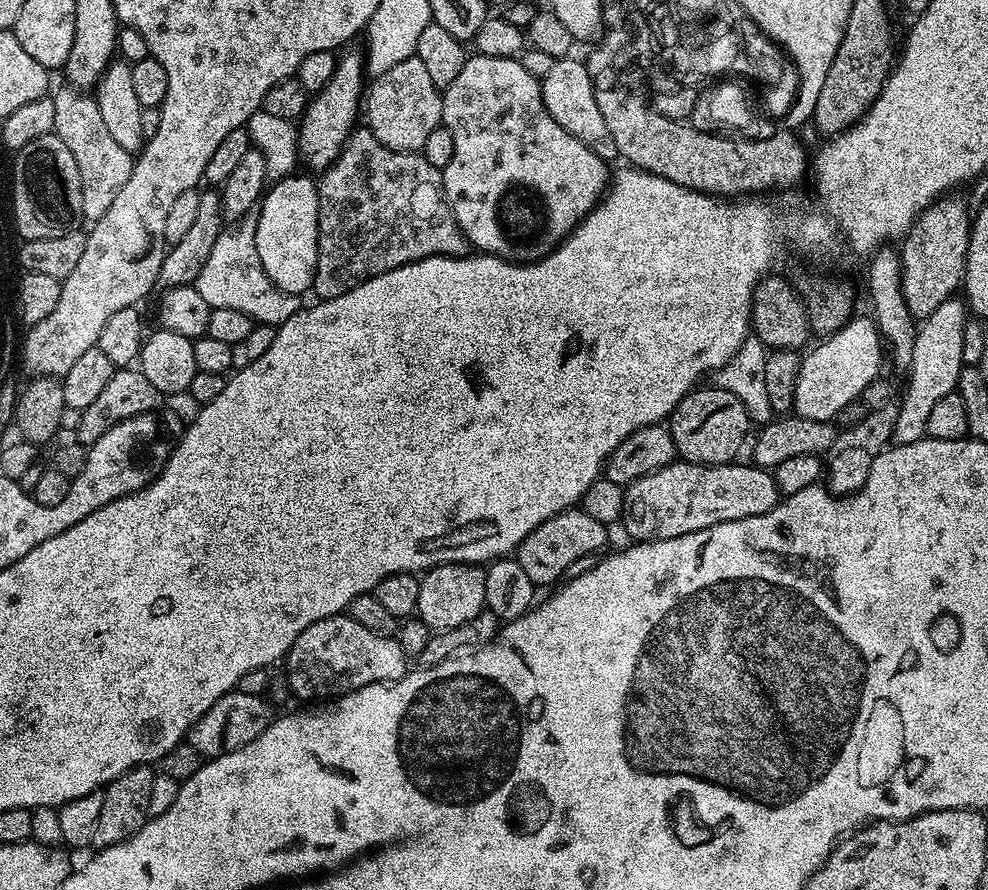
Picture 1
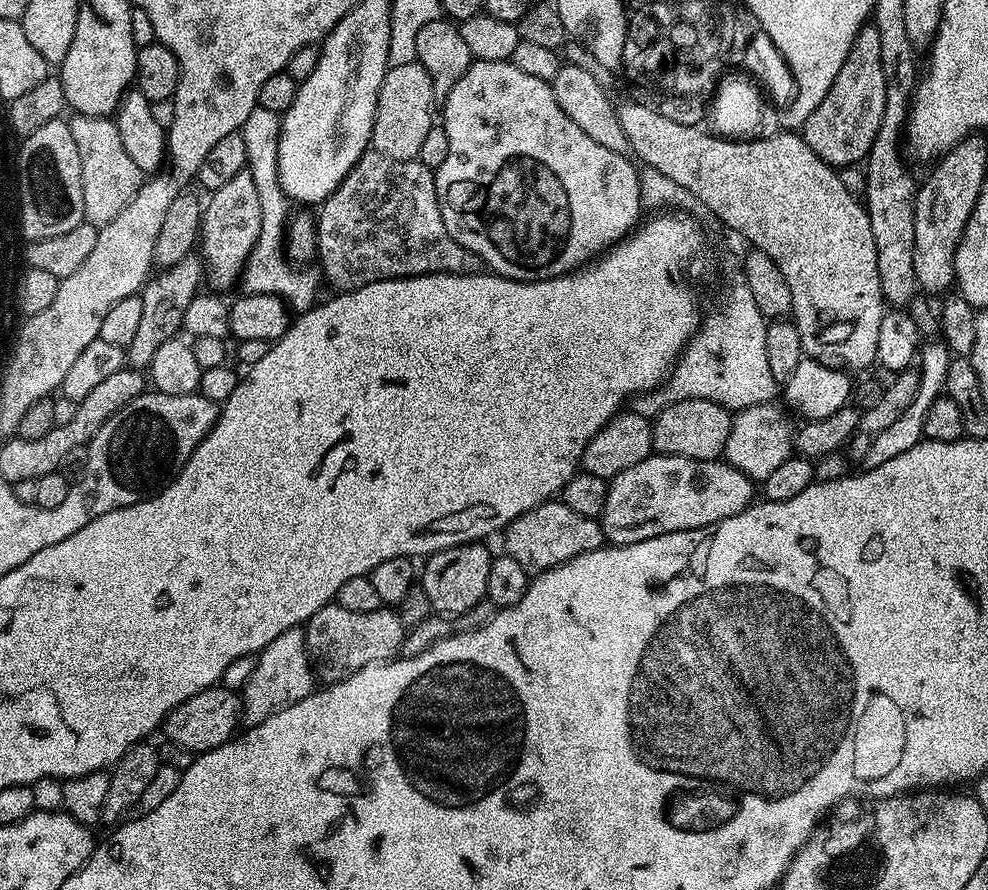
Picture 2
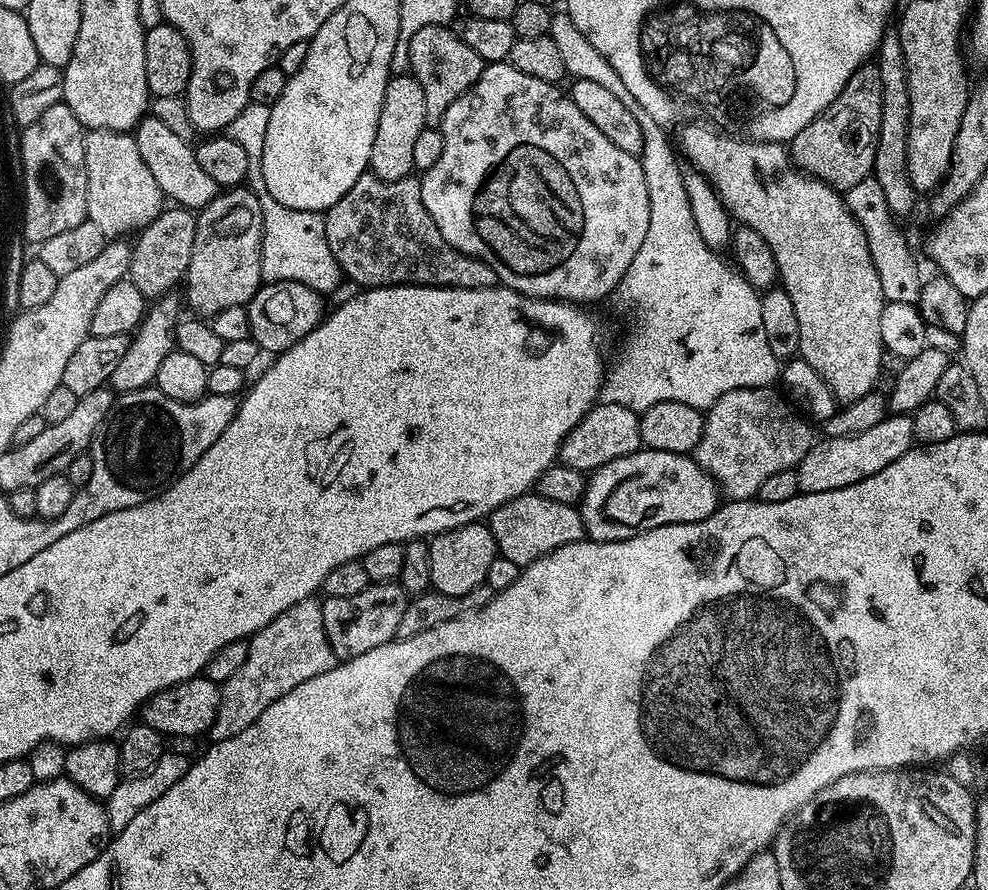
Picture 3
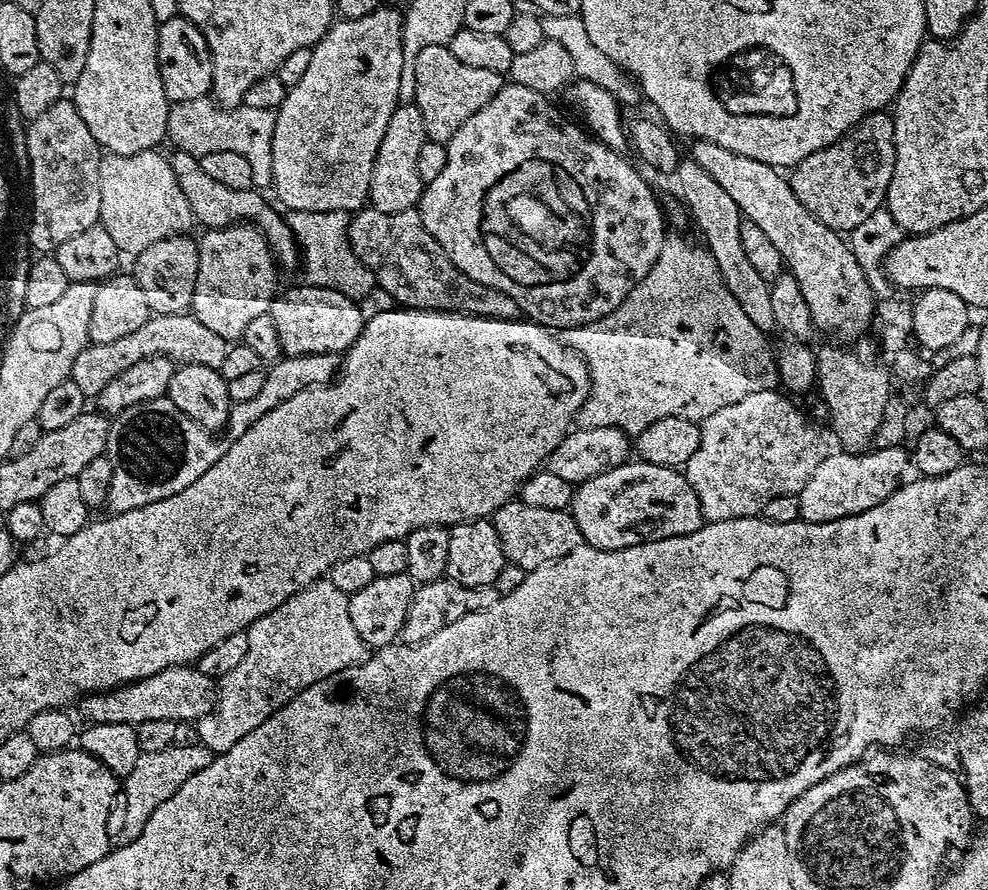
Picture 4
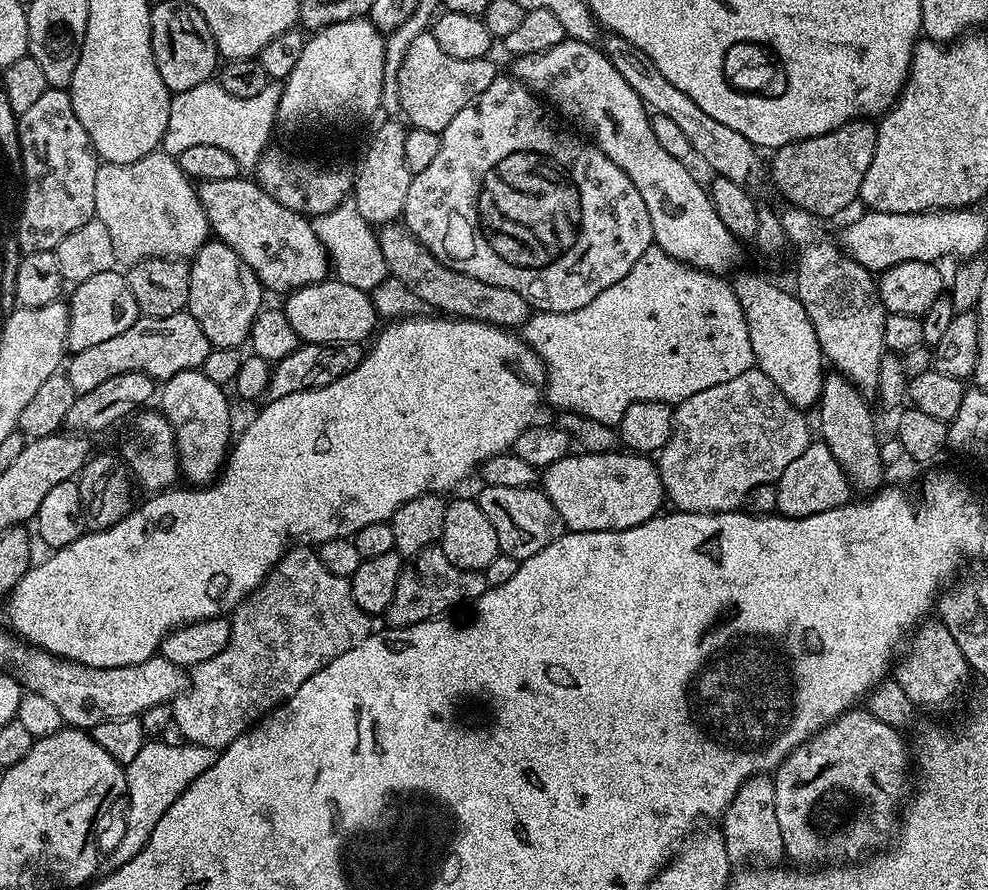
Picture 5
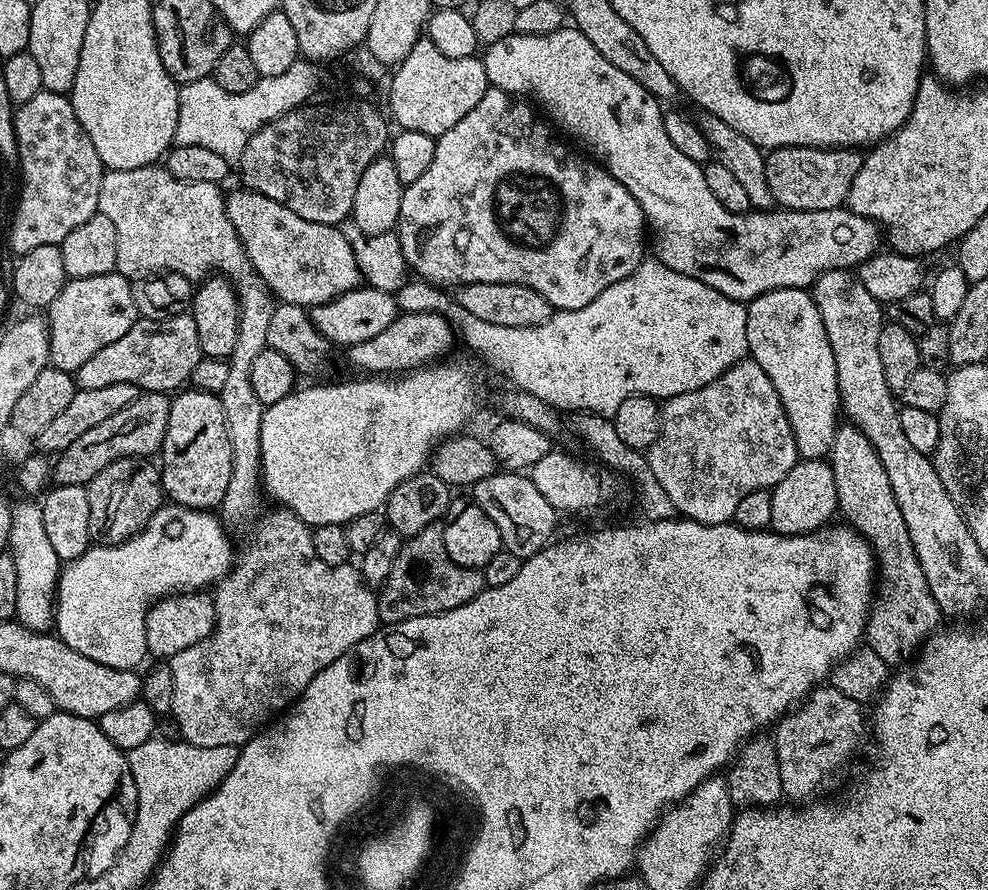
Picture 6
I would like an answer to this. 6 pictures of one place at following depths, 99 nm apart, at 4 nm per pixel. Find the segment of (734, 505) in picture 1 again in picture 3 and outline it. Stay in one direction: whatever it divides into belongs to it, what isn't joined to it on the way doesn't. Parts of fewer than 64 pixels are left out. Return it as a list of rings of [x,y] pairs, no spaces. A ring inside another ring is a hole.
[[[641,447],[638,452],[631,452],[622,458],[614,458],[614,462],[606,462],[602,467],[597,468],[595,472],[587,477],[584,486],[584,497],[580,499],[578,505],[580,509],[580,517],[584,523],[584,531],[587,539],[598,540],[601,544],[606,542],[618,542],[619,540],[629,540],[638,534],[642,534],[646,530],[654,530],[663,524],[689,524],[690,522],[698,522],[710,518],[710,514],[714,514],[722,503],[722,493],[716,487],[715,480],[712,479],[710,473],[705,472],[691,455],[683,452],[667,452],[666,450],[654,450],[653,448]]]

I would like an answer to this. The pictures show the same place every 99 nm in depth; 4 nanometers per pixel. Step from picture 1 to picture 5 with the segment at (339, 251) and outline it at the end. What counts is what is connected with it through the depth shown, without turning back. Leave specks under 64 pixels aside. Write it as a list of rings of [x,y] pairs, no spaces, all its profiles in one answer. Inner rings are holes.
[[[402,222],[385,224],[379,229],[382,258],[386,258],[391,279],[400,280],[407,288],[414,290],[418,298],[429,309],[448,318],[477,320],[483,324],[493,324],[495,328],[519,329],[527,322],[530,309],[522,294],[506,290],[506,286],[490,286],[490,282],[478,282],[470,274],[462,274],[434,258],[412,231]]]

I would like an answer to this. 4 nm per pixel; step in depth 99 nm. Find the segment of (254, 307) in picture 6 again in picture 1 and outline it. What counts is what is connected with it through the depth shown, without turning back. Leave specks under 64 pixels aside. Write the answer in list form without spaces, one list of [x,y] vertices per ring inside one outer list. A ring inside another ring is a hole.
[[[63,86],[51,93],[54,102],[54,134],[66,142],[74,162],[78,162],[78,178],[82,182],[82,217],[94,222],[110,210],[118,190],[130,178],[134,159],[133,153],[122,150],[118,142],[106,130],[102,123],[102,114],[98,111],[95,99],[87,91],[73,86]]]

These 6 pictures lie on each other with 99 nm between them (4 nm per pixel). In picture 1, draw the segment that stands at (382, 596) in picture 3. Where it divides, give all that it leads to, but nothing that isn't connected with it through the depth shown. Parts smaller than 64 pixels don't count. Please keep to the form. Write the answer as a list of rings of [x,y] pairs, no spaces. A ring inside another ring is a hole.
[[[347,614],[322,618],[314,622],[314,626],[306,626],[306,630],[298,634],[294,646],[288,651],[287,664],[288,684],[293,694],[300,700],[312,700],[308,702],[328,702],[362,686],[386,684],[402,678],[410,670],[410,659],[403,653],[395,635],[383,636],[374,630],[366,630],[362,622],[354,622],[354,618]]]

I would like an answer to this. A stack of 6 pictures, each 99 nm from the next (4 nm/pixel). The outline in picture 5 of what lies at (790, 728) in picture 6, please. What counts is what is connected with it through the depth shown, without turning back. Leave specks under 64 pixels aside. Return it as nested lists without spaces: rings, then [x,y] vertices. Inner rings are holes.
[[[868,710],[860,711],[844,712],[811,740],[799,744],[774,773],[778,830],[782,830],[784,856],[792,859],[789,861],[793,865],[844,866],[883,849],[889,843],[888,835],[897,831],[898,817],[906,800],[904,791],[908,788],[910,748],[908,752],[895,727],[879,721]]]

